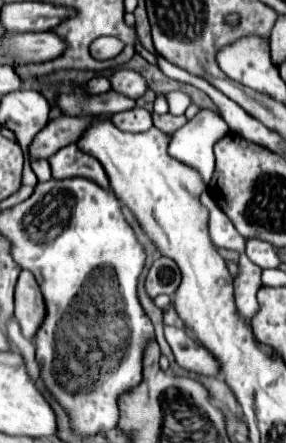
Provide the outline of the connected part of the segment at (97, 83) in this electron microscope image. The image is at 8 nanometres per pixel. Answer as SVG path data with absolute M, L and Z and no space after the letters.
M94 77L88 83L84 83L86 93L106 93L110 89L110 81L106 77Z

